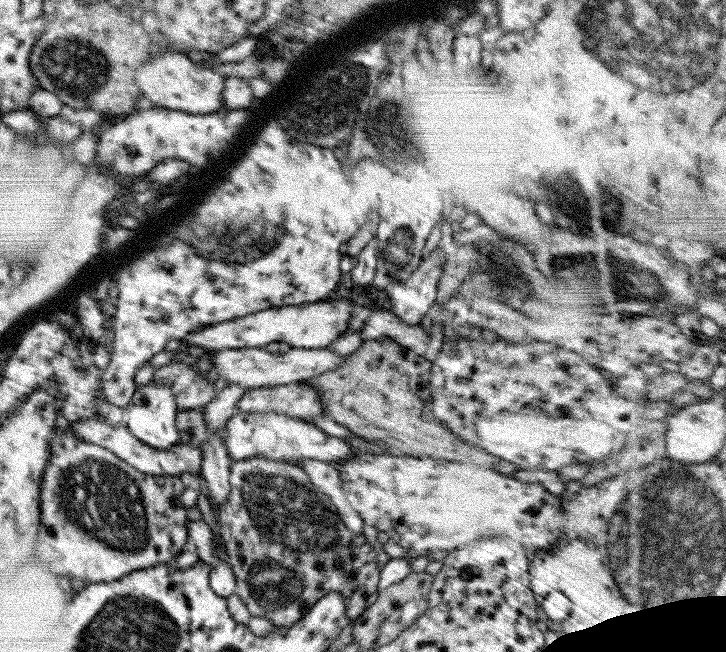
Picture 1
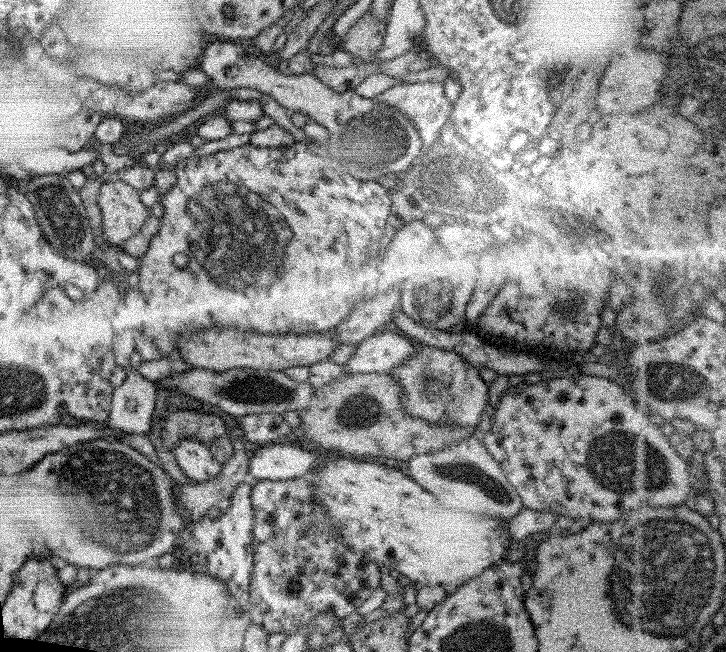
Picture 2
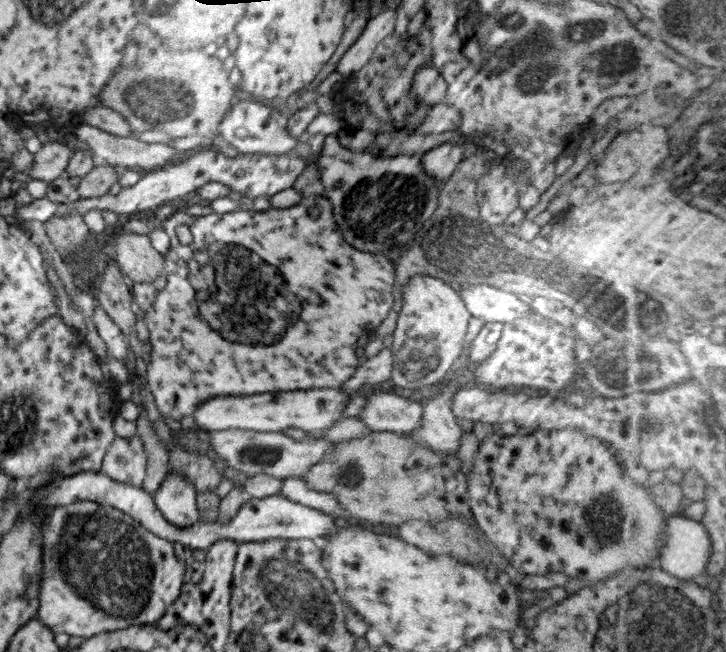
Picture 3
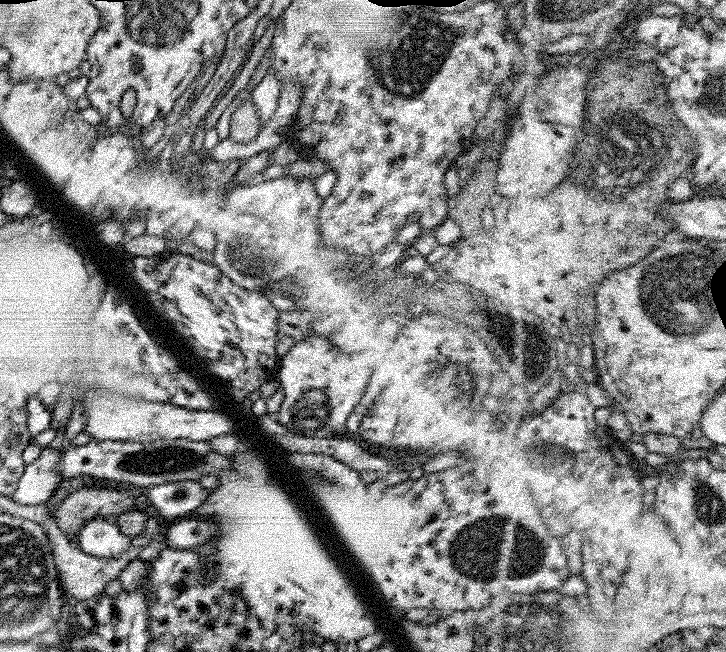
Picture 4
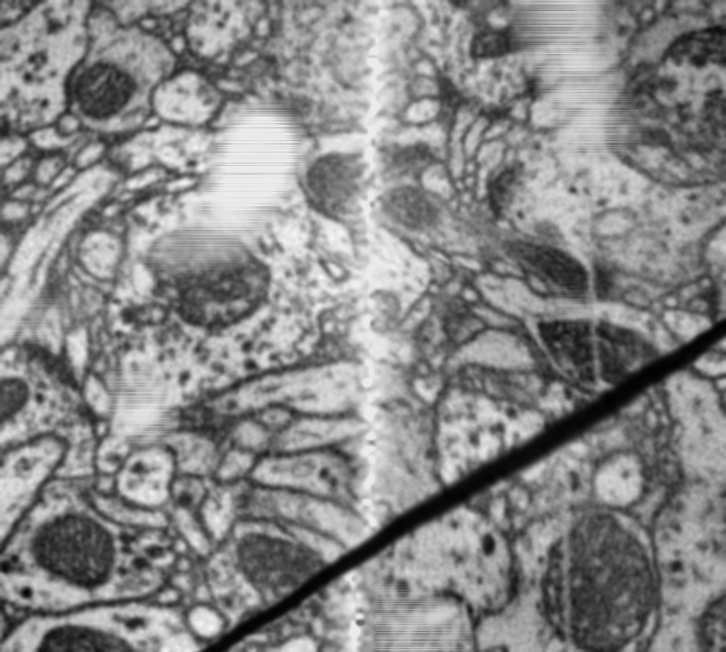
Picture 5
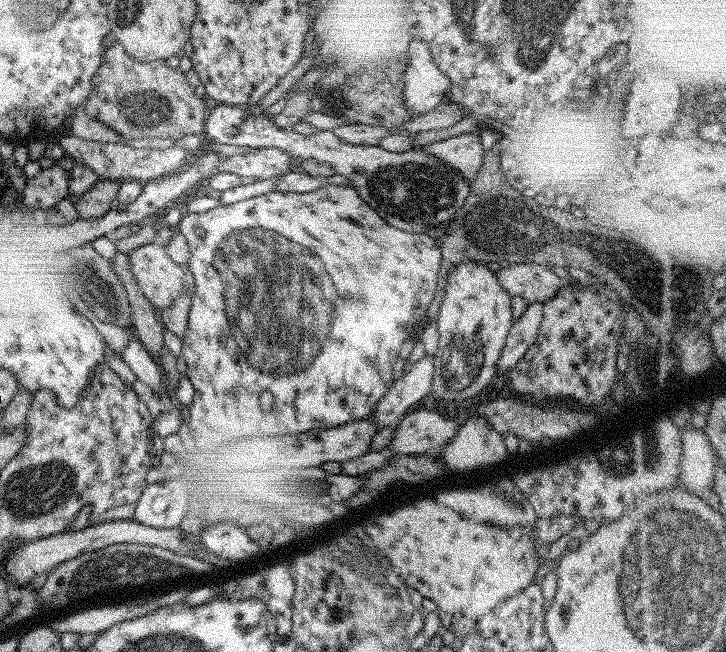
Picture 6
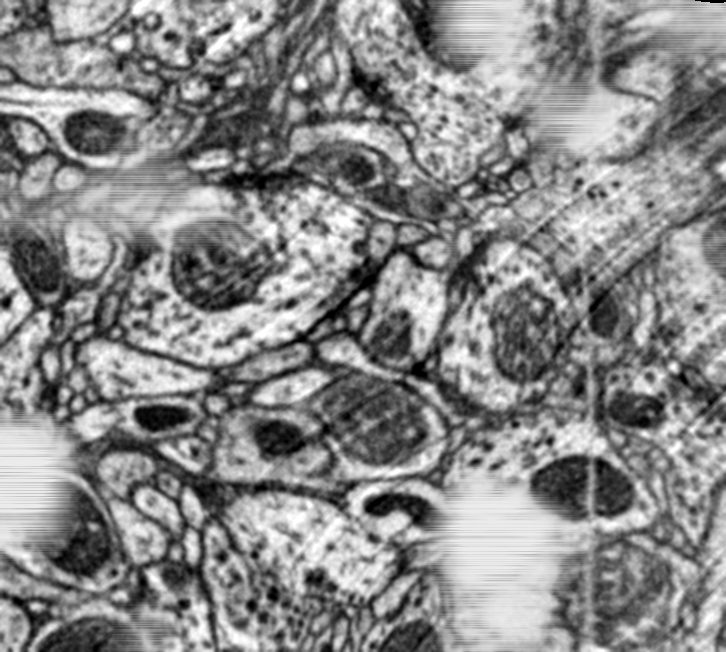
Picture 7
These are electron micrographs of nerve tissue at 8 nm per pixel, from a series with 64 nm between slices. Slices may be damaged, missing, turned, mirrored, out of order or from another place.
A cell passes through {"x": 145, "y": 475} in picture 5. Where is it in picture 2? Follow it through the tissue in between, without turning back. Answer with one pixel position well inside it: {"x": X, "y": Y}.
{"x": 196, "y": 463}

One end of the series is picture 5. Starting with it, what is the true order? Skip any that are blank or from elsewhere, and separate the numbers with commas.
5, 1, 3, 6, 2, 4, 7

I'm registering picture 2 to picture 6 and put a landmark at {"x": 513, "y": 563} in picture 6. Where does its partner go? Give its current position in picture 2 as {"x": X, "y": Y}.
{"x": 493, "y": 543}

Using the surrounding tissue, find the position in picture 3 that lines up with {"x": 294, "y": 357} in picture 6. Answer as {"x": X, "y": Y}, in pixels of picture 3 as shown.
{"x": 265, "y": 334}

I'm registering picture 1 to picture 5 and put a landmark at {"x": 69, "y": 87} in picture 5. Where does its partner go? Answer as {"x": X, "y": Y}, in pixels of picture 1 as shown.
{"x": 37, "y": 64}

